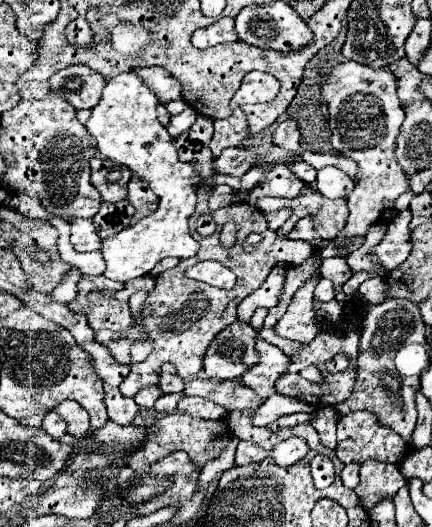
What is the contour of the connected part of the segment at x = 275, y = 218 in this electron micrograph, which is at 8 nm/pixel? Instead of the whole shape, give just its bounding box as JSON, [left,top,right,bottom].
[264,209,292,231]

